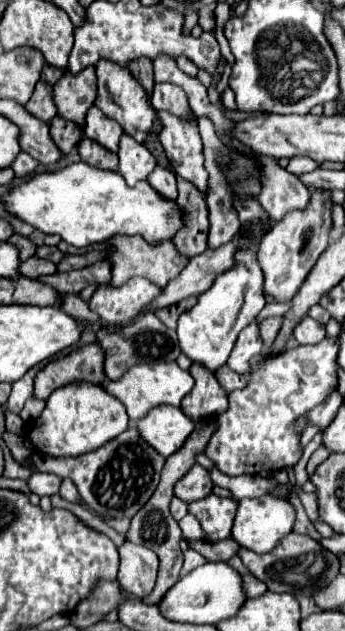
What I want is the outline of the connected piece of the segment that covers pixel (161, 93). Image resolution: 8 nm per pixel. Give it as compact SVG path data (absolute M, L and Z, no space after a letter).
M168 82L154 84L152 106L156 110L168 110L176 116L188 116L190 114L190 106L188 106L184 90L180 86L168 84Z

